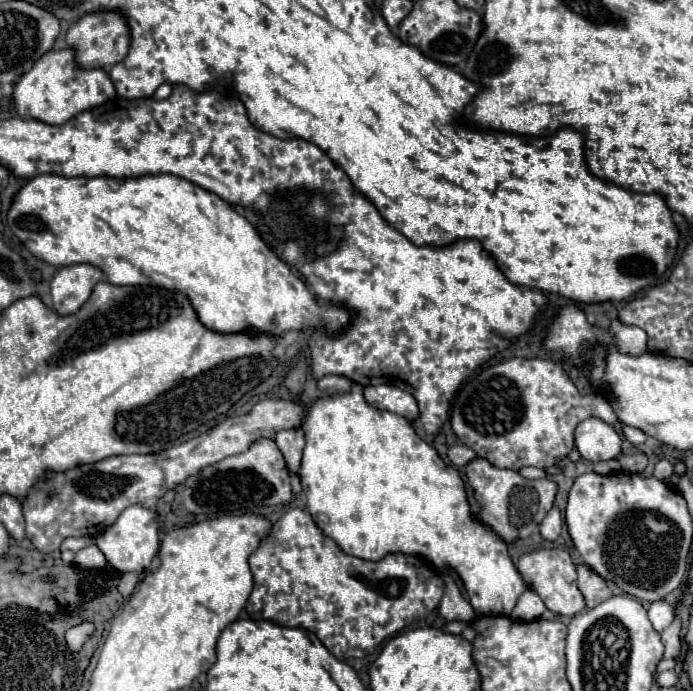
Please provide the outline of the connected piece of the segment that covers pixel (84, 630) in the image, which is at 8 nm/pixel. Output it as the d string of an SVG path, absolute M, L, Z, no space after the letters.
M83 620L81 624L69 628L69 630L65 632L65 642L67 642L69 650L71 650L71 652L79 652L79 650L83 648L83 644L91 638L93 632L95 632L95 626L93 626L91 622L87 622L87 620Z

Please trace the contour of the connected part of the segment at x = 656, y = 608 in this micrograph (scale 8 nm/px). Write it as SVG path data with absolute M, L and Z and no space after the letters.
M657 600L649 608L649 620L657 632L663 632L673 622L673 604L667 600Z

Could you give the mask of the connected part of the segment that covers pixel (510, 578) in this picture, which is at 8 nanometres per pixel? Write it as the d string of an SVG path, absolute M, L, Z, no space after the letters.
M353 384L349 394L317 400L301 424L307 444L299 476L307 494L307 508L317 526L321 526L345 554L361 560L377 562L387 554L399 552L423 556L433 562L439 572L455 570L463 580L473 608L481 614L509 616L527 586L509 558L507 544L489 526L473 518L459 470L447 466L437 450L423 442L403 416L369 406L361 390L359 384Z

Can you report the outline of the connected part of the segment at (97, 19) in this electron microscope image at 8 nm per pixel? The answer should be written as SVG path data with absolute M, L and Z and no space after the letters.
M97 10L81 16L67 32L67 44L77 52L77 64L85 68L111 68L125 60L131 44L131 32L125 16L117 10Z

